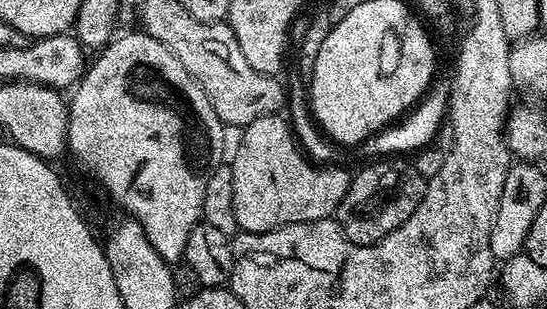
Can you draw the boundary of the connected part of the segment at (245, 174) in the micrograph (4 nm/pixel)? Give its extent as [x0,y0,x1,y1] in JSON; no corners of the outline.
[229,114,353,232]

